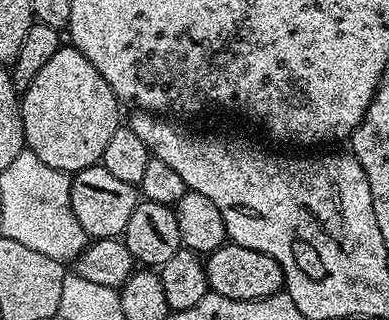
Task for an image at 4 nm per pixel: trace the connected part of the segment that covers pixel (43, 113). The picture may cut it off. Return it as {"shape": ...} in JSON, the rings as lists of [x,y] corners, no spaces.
{"shape":[[[73,44],[59,45],[56,56],[40,68],[40,73],[36,80],[21,95],[22,103],[22,123],[24,124],[24,136],[26,146],[48,168],[65,170],[67,174],[73,176],[79,170],[89,166],[97,166],[104,156],[104,148],[108,148],[108,140],[112,140],[112,132],[116,132],[120,125],[118,119],[118,109],[120,103],[118,97],[108,88],[108,80],[88,64],[88,56],[84,56]]]}

